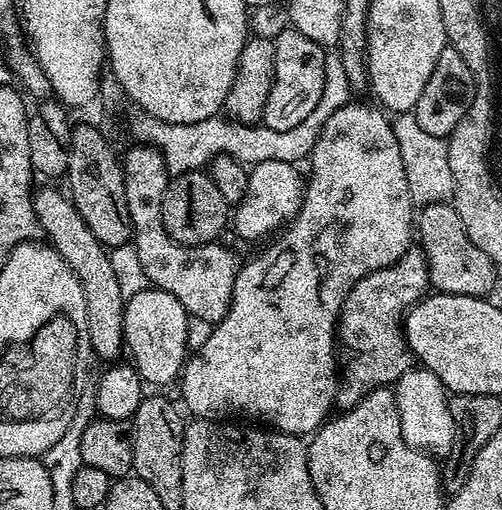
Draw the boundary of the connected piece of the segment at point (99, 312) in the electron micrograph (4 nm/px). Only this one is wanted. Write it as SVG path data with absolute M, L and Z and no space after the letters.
M44 185L48 187L44 187L35 192L32 197L32 204L34 205L34 209L36 210L36 216L38 217L38 221L40 222L40 230L46 236L47 242L51 244L51 246L55 247L56 252L59 253L60 256L64 258L65 263L68 264L70 270L72 270L76 276L80 279L80 288L82 289L82 293L84 294L84 308L86 309L86 329L88 330L88 343L92 346L92 355L95 358L100 359L112 359L108 361L116 361L116 359L120 355L120 347L121 351L122 348L125 346L124 342L124 305L126 300L122 297L122 289L118 289L118 277L114 277L114 265L112 264L112 257L111 254L106 250L104 244L100 243L94 237L94 233L90 233L90 229L86 229L86 221L82 221L82 217L78 213L78 209L72 203L71 198L63 190L55 191L55 186L52 185Z

